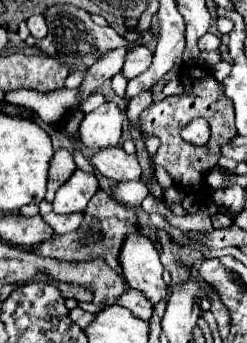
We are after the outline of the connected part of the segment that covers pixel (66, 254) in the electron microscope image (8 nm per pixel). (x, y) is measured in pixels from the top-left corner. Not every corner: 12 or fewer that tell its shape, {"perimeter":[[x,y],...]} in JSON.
{"perimeter":[[99,189],[69,235],[31,251],[67,263],[105,259],[137,231],[137,211]]}

